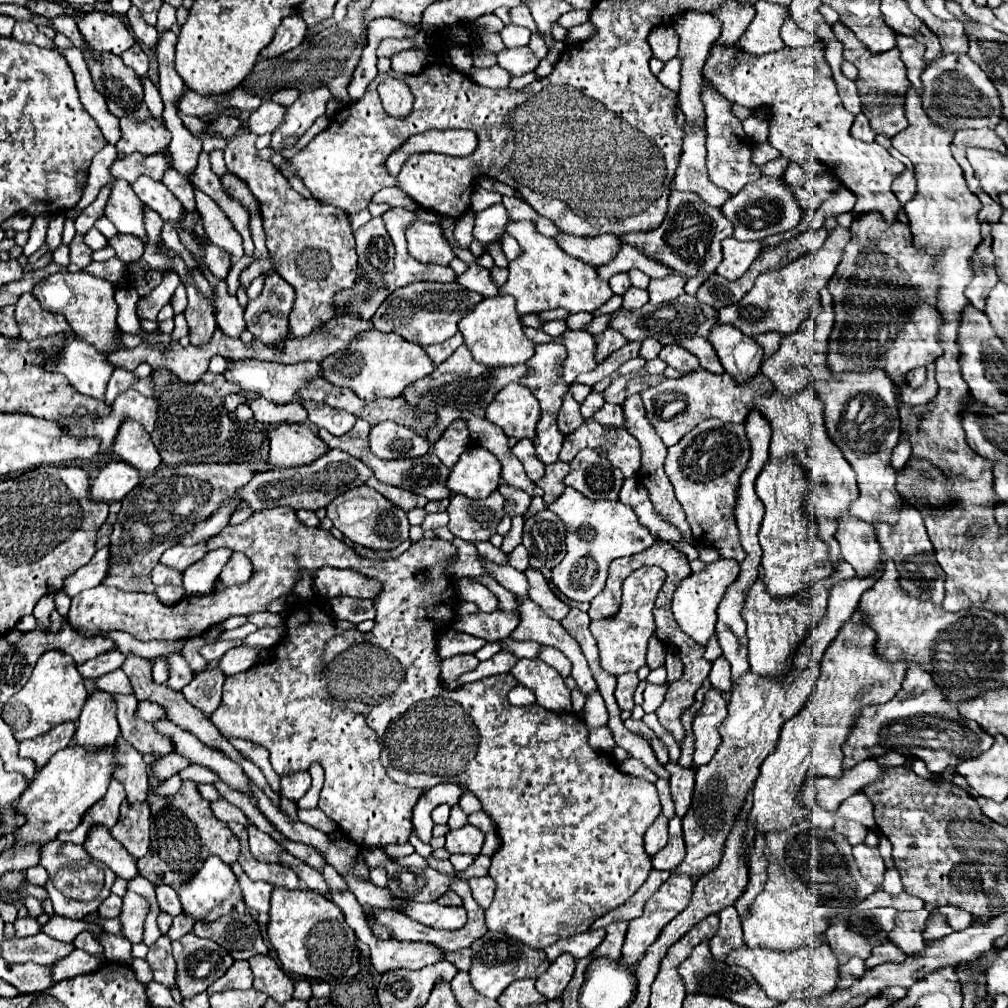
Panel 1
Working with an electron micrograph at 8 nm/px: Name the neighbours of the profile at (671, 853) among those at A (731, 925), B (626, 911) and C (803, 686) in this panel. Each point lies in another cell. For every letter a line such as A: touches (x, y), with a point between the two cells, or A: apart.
A: apart
B: touches (661, 870)
C: touches (684, 845)

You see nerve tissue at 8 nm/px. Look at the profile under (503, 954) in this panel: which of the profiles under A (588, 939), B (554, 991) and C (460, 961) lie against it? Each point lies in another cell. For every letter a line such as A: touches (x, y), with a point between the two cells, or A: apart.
A: touches (546, 956)
B: touches (544, 972)
C: touches (472, 958)

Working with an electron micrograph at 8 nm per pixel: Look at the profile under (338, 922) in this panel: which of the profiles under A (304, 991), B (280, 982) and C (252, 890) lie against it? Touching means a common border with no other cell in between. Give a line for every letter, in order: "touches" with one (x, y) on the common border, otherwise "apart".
A: touches (302, 977)
B: touches (283, 969)
C: touches (270, 899)

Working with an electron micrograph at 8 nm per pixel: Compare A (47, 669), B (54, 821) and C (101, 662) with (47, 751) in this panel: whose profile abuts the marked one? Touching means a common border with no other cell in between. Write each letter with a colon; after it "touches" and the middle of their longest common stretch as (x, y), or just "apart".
A: touches (47, 731)
B: touches (55, 753)
C: apart

